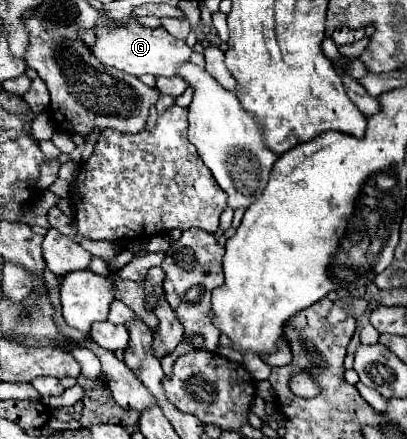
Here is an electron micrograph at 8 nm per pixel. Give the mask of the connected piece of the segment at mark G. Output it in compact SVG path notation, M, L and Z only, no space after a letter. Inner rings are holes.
M124 17L124 19L114 19L108 23L108 27L100 27L96 31L96 43L94 47L90 47L90 51L94 53L94 57L104 63L104 65L110 65L110 67L116 67L124 73L130 73L130 75L144 75L144 73L150 73L154 77L172 77L172 75L178 75L178 65L186 63L190 59L190 47L172 37L162 25L152 29L152 27L144 27L138 23L136 17Z

